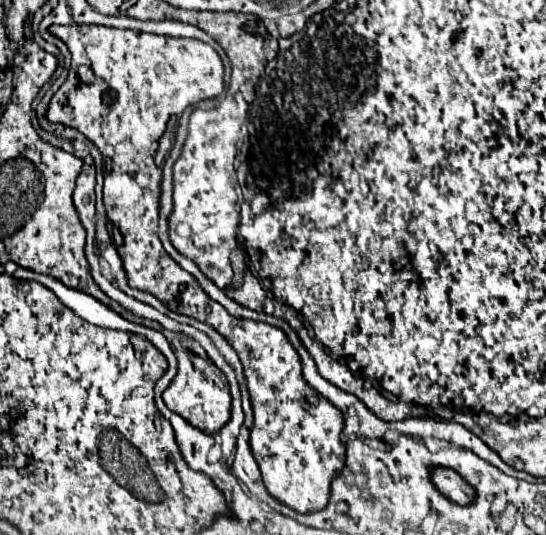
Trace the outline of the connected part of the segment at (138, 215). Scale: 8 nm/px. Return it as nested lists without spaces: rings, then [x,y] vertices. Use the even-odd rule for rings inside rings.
[[[52,24],[50,32],[58,36],[68,50],[72,52],[72,66],[66,82],[60,86],[60,90],[50,100],[48,108],[48,120],[60,122],[64,126],[80,130],[88,140],[92,140],[104,158],[110,160],[112,170],[108,176],[104,176],[103,202],[108,212],[108,220],[118,226],[122,232],[122,246],[118,248],[118,254],[122,258],[124,272],[128,276],[128,284],[132,288],[150,292],[160,302],[164,302],[170,310],[178,314],[192,316],[200,322],[210,324],[214,330],[218,330],[228,344],[236,350],[246,376],[246,386],[252,400],[252,412],[254,412],[254,426],[250,432],[250,448],[252,454],[260,466],[262,480],[266,490],[280,500],[282,504],[290,506],[296,512],[316,512],[326,508],[330,498],[330,480],[344,468],[344,444],[340,440],[344,418],[342,412],[336,406],[324,406],[318,408],[310,400],[316,400],[316,390],[310,388],[302,378],[302,366],[296,350],[290,346],[286,334],[270,324],[254,322],[254,320],[240,320],[230,316],[224,306],[214,302],[196,282],[192,274],[182,270],[162,248],[162,242],[158,238],[158,198],[160,198],[160,168],[154,164],[154,154],[158,146],[158,138],[166,130],[166,122],[172,114],[180,116],[186,106],[216,98],[224,90],[224,68],[218,52],[200,40],[190,38],[170,38],[170,36],[158,36],[158,34],[146,34],[146,32],[132,32],[132,30],[118,30],[118,28],[106,28],[106,26],[58,26]],[[80,64],[86,64],[92,68],[92,72],[98,76],[98,82],[92,86],[80,86],[76,70]],[[64,104],[72,108],[72,112],[64,112]]]

